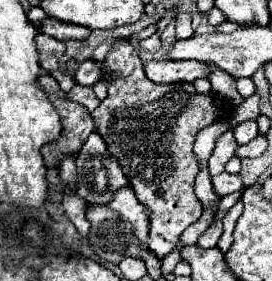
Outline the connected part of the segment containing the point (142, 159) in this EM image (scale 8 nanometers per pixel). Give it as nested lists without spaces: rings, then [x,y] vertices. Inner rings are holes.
[[[115,42],[103,64],[103,77],[110,80],[109,94],[100,105],[91,113],[95,120],[95,128],[101,134],[101,138],[107,144],[107,150],[113,158],[119,160],[119,166],[123,166],[123,174],[127,174],[129,184],[133,186],[139,202],[143,202],[151,210],[151,232],[149,232],[149,250],[157,256],[167,256],[179,242],[181,232],[199,220],[203,206],[197,200],[193,192],[195,176],[199,172],[197,158],[193,154],[193,142],[201,128],[213,124],[217,120],[219,108],[223,108],[227,102],[221,96],[213,94],[197,94],[193,84],[169,84],[159,86],[151,82],[145,76],[141,58],[137,50],[129,42]],[[181,86],[187,86],[187,96],[183,94]]]

